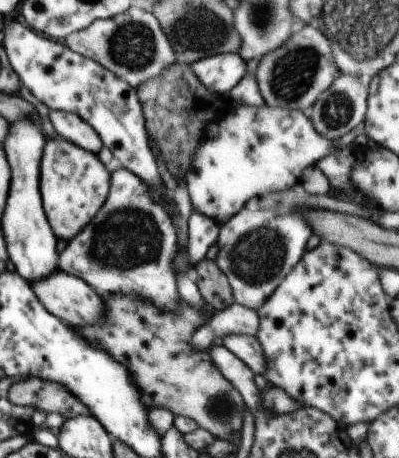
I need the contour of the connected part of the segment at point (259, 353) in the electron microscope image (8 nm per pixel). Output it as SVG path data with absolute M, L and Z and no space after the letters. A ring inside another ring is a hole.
M227 335L222 337L223 345L234 353L253 371L264 376L267 371L262 345L256 337L251 335Z

